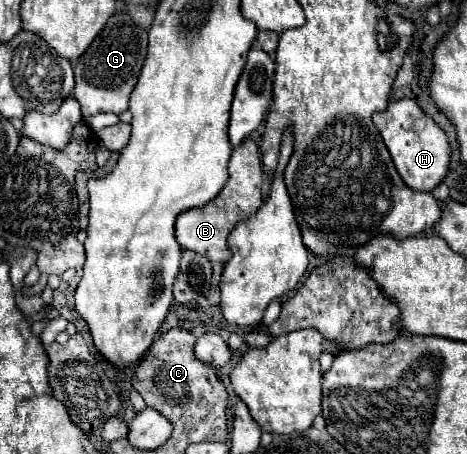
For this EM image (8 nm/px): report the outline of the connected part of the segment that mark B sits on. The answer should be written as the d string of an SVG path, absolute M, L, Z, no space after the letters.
M246 138L238 148L232 150L228 170L230 170L228 182L220 190L220 194L216 198L212 198L212 202L200 206L200 208L184 210L176 220L178 244L184 250L194 250L194 252L206 256L210 262L228 262L232 258L232 252L226 242L230 230L234 228L236 222L244 220L246 216L252 216L262 204L262 184L264 184L266 174L262 170L258 146L254 144L254 140Z

